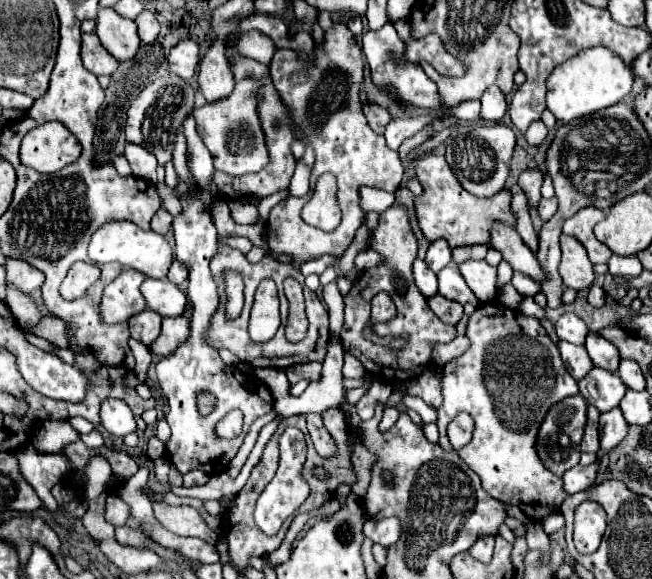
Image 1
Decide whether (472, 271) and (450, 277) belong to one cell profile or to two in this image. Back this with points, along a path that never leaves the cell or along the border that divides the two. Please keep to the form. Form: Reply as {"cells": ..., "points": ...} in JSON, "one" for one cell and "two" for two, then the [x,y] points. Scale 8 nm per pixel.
{"cells":"two","points":[[458,267],[460,274],[462,274],[464,280],[466,281],[466,284],[468,284],[470,290],[474,292],[476,298],[482,304]]}

